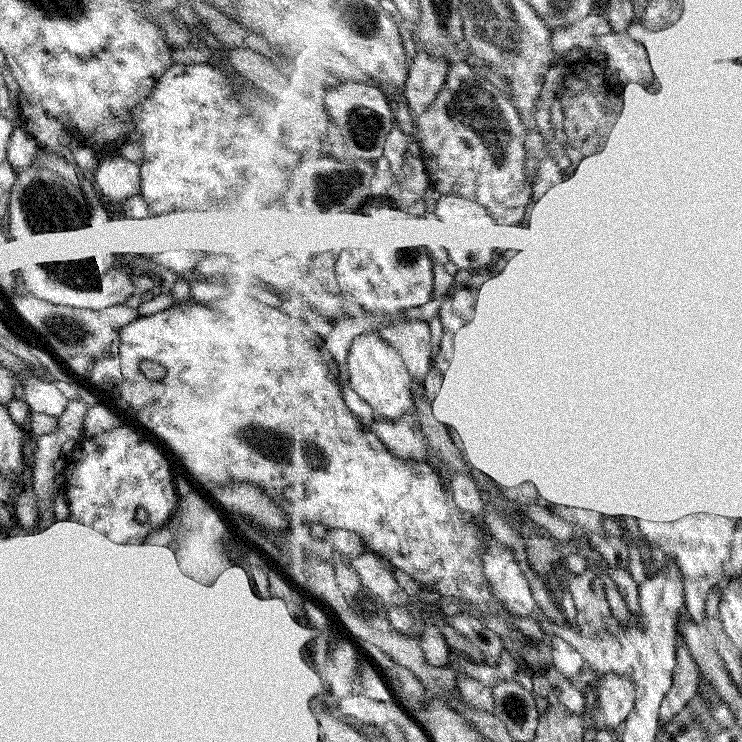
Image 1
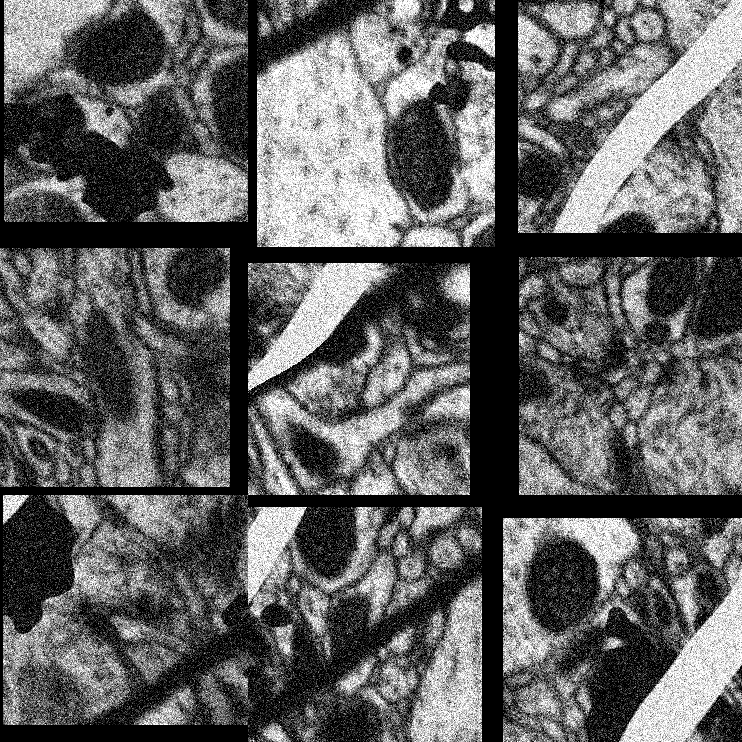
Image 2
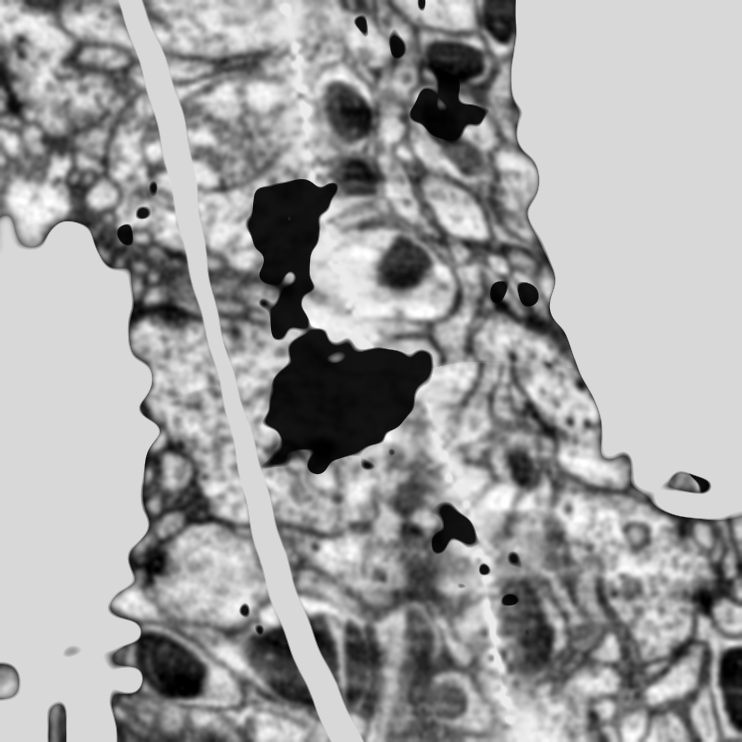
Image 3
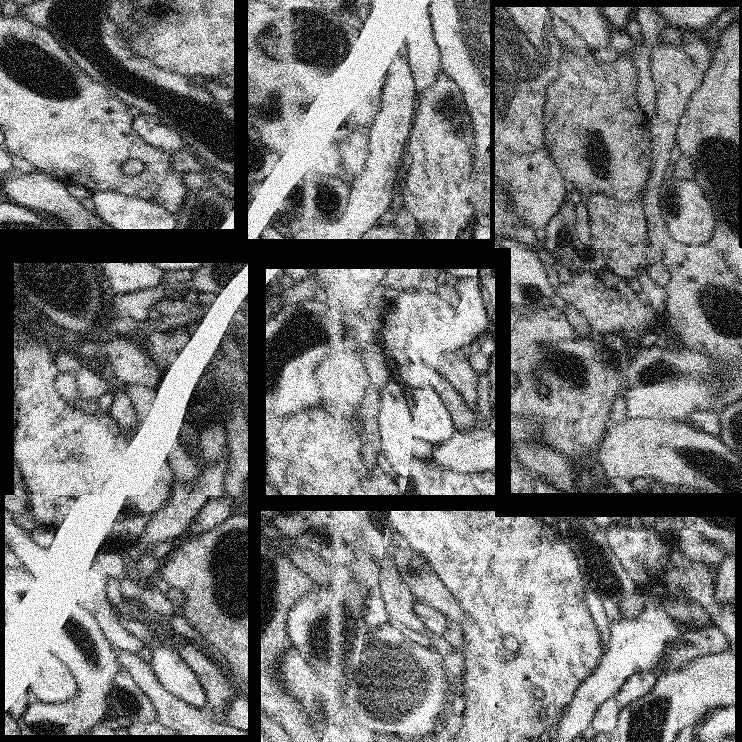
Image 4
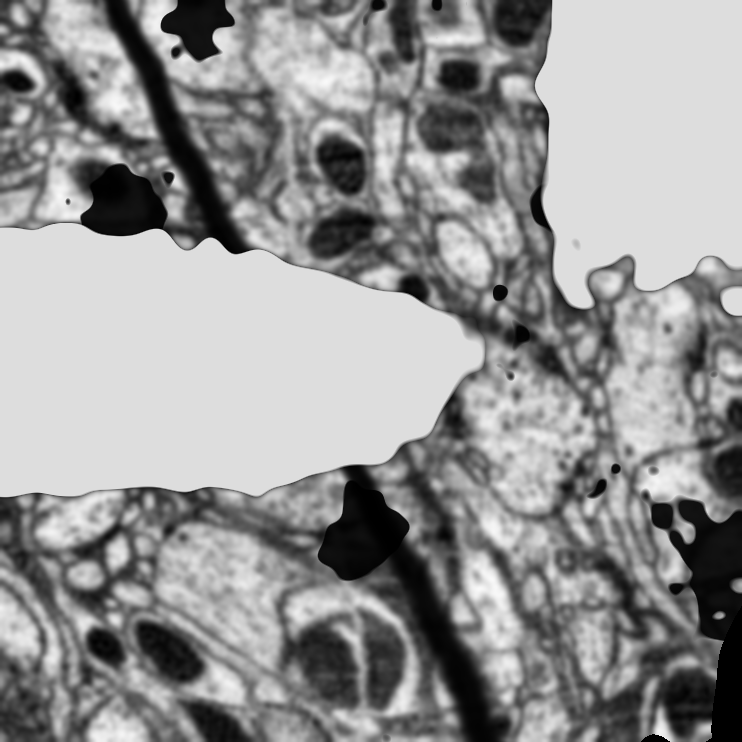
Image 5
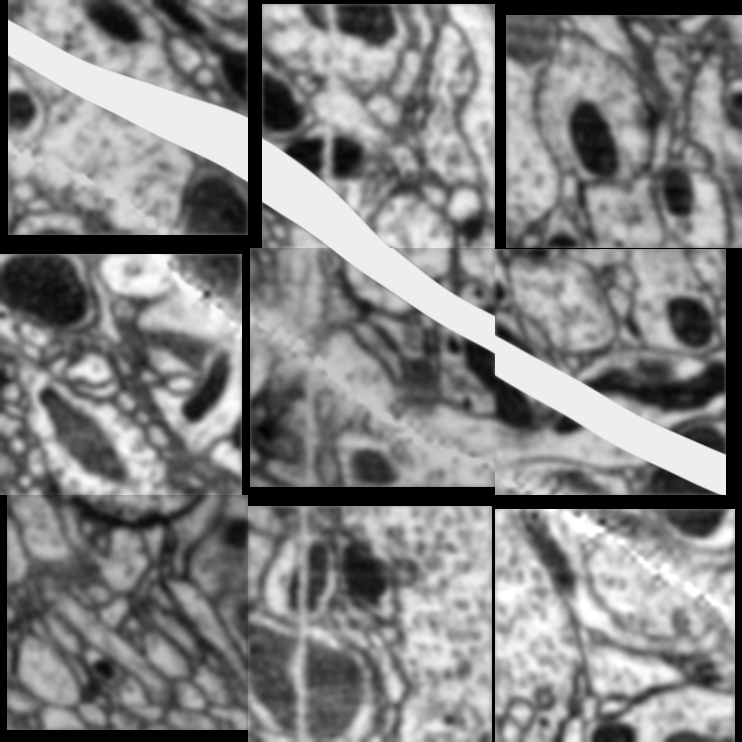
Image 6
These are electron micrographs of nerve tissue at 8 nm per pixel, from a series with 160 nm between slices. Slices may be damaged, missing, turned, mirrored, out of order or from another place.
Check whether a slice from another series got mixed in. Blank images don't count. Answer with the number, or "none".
2

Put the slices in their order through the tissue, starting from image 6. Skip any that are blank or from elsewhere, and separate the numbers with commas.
6, 4, 1, 5, 3

